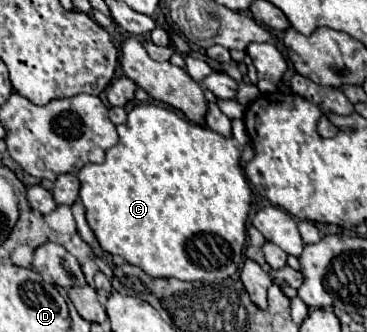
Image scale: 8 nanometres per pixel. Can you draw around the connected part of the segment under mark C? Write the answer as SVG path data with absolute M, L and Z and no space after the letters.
M143 103L133 107L127 113L127 121L123 125L117 125L119 143L111 147L105 153L105 161L101 165L85 165L77 179L81 183L79 197L85 205L85 217L89 227L93 229L99 245L103 251L111 255L121 255L127 263L143 269L151 277L175 277L181 281L215 281L215 279L227 279L239 271L239 265L243 263L243 249L245 249L245 221L251 207L251 189L245 179L245 173L239 165L241 149L237 147L233 137L223 137L203 125L191 123L185 117L181 117L177 111L153 103Z

